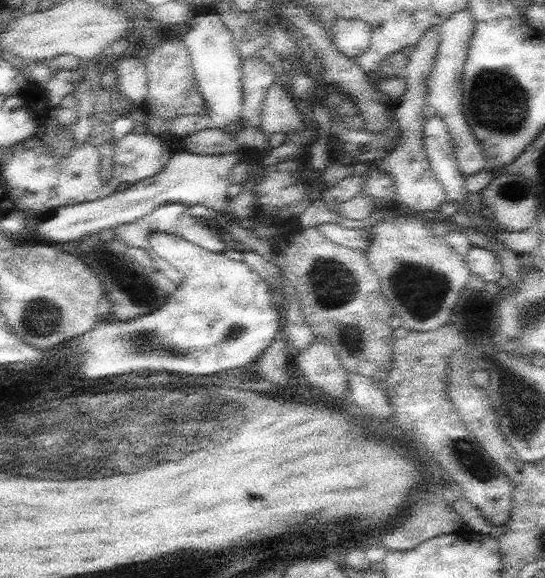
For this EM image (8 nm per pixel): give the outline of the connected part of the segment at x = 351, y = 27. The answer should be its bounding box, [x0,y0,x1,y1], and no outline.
[333,18,373,57]

